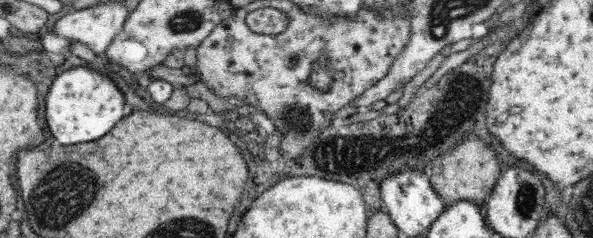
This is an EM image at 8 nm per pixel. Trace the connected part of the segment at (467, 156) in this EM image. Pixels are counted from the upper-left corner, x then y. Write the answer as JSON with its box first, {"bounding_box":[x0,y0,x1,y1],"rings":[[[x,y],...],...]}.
{"bounding_box":[429,135,502,207],"rings":[[[470,135],[468,139],[464,139],[464,143],[460,143],[460,147],[432,163],[432,177],[429,180],[435,192],[443,199],[445,207],[450,207],[458,201],[473,201],[482,206],[490,197],[502,170],[494,150],[490,150],[482,138]]]}

